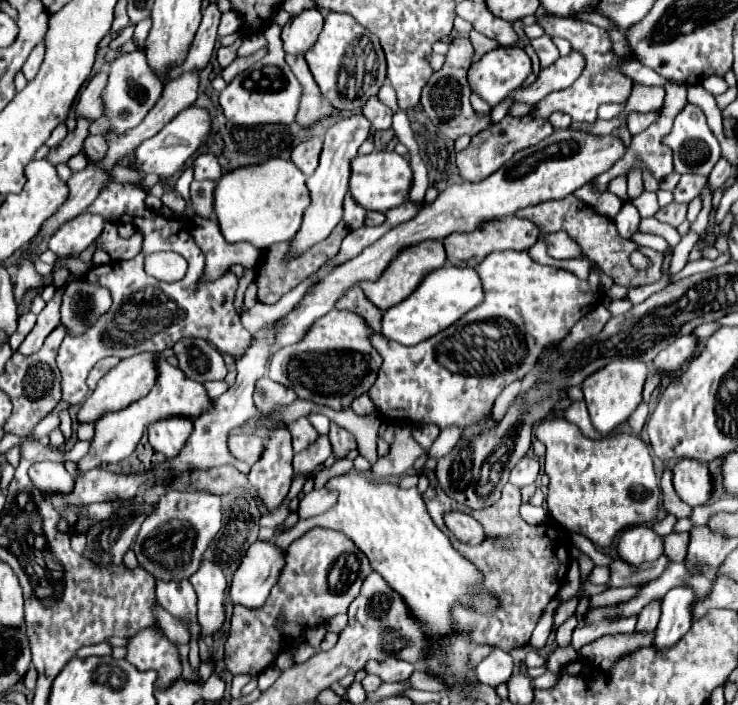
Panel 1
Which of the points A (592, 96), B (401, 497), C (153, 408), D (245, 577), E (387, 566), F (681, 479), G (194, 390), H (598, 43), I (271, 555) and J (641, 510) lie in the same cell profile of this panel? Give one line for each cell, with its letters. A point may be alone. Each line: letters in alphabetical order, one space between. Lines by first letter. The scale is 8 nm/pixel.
A H
B E
C G
D I
F
J

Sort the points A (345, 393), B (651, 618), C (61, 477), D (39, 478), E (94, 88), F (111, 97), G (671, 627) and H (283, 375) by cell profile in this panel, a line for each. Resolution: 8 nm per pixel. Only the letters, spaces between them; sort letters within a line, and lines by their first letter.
A H
B
C D
E
F
G

